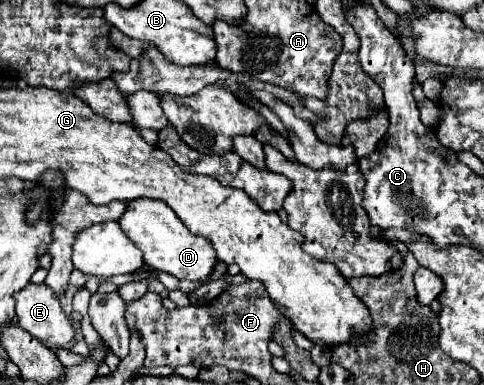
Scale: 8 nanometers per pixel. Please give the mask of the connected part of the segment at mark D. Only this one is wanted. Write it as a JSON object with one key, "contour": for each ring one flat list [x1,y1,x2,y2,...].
{"contour":[[134,199,126,203,126,211,118,219,122,231,126,237,144,253,144,263,150,269,158,269,164,273,170,273,178,279,190,279,190,281,204,281,208,279,216,255,208,241,202,241,196,235,190,235,178,215,166,207,166,203,158,199]]}

